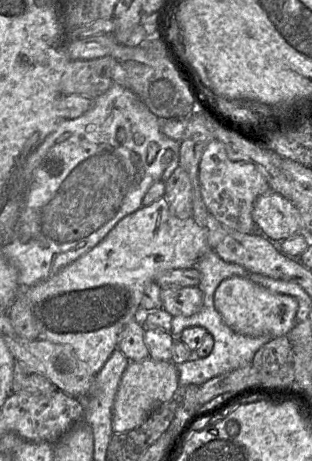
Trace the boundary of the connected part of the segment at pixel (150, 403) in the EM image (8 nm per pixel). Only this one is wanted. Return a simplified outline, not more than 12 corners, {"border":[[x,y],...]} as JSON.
{"border":[[172,361],[129,362],[112,409],[112,431],[138,428],[178,399]]}

